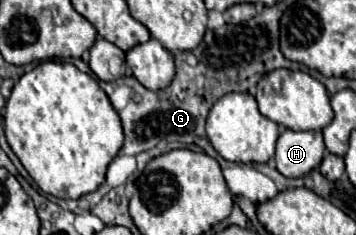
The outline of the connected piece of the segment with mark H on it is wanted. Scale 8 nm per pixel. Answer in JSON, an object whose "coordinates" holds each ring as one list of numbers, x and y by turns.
{"coordinates":[[284,129,276,143,276,169,284,177,304,177,320,165,324,155,322,131]]}

